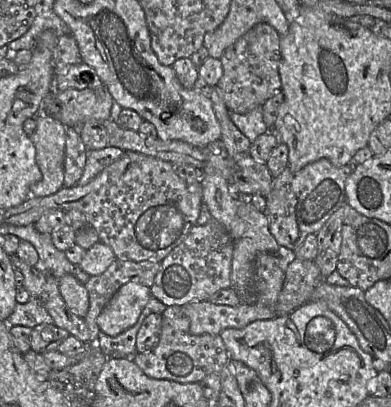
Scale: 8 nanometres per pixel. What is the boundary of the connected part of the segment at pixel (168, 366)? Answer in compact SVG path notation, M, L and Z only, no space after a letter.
M168 306L162 314L159 343L150 351L133 356L137 366L150 378L178 383L200 383L206 376L219 373L229 361L228 351L220 335L193 335L183 306Z

